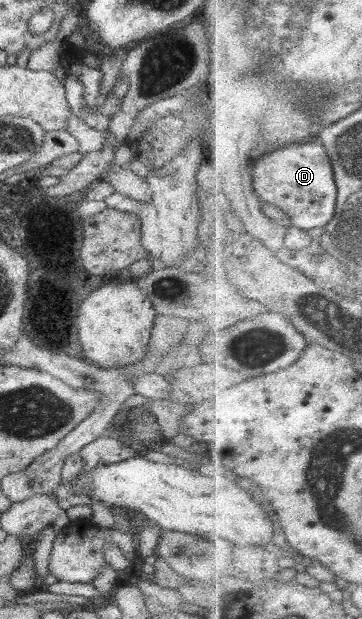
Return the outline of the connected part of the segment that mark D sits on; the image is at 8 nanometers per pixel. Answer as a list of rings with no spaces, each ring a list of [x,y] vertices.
[[[318,139],[289,144],[264,156],[254,166],[253,181],[256,192],[270,204],[285,210],[292,217],[293,226],[298,228],[326,228],[338,212],[339,184],[335,164],[324,143]]]

